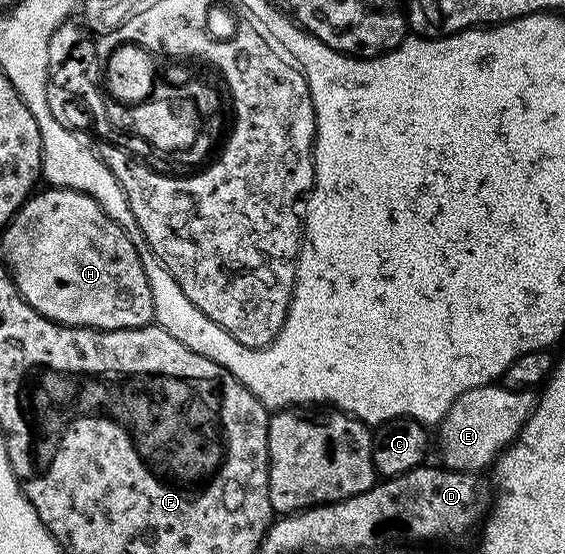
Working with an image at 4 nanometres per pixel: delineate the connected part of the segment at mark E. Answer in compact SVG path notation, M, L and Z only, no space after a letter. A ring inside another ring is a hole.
M498 382L460 394L437 429L438 436L436 432L436 448L438 444L442 451L441 467L475 474L481 473L481 468L489 469L499 454L520 434L535 403L533 391L513 392Z

